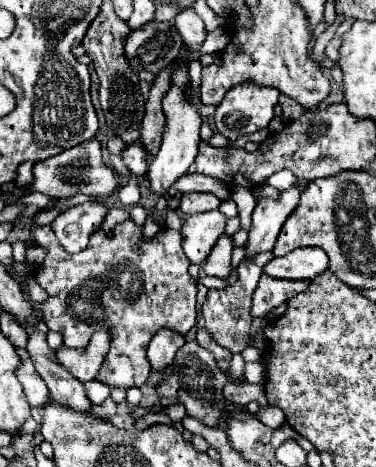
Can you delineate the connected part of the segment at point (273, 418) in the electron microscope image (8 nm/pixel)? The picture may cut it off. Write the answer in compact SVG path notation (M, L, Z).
M269 407L269 409L259 409L259 415L267 413L267 417L263 415L263 423L267 423L269 427L279 427L285 421L285 413L279 407Z

